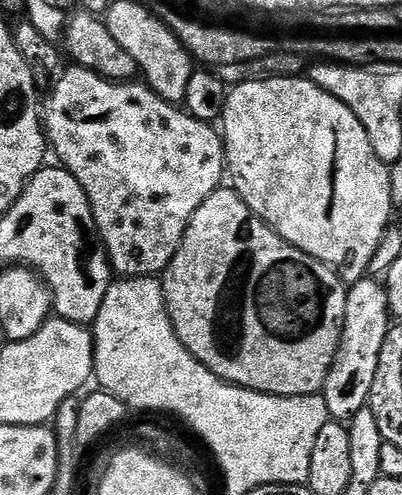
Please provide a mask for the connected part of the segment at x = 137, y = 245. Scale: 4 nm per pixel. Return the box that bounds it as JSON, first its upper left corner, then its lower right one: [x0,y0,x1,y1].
[42,66,226,278]

